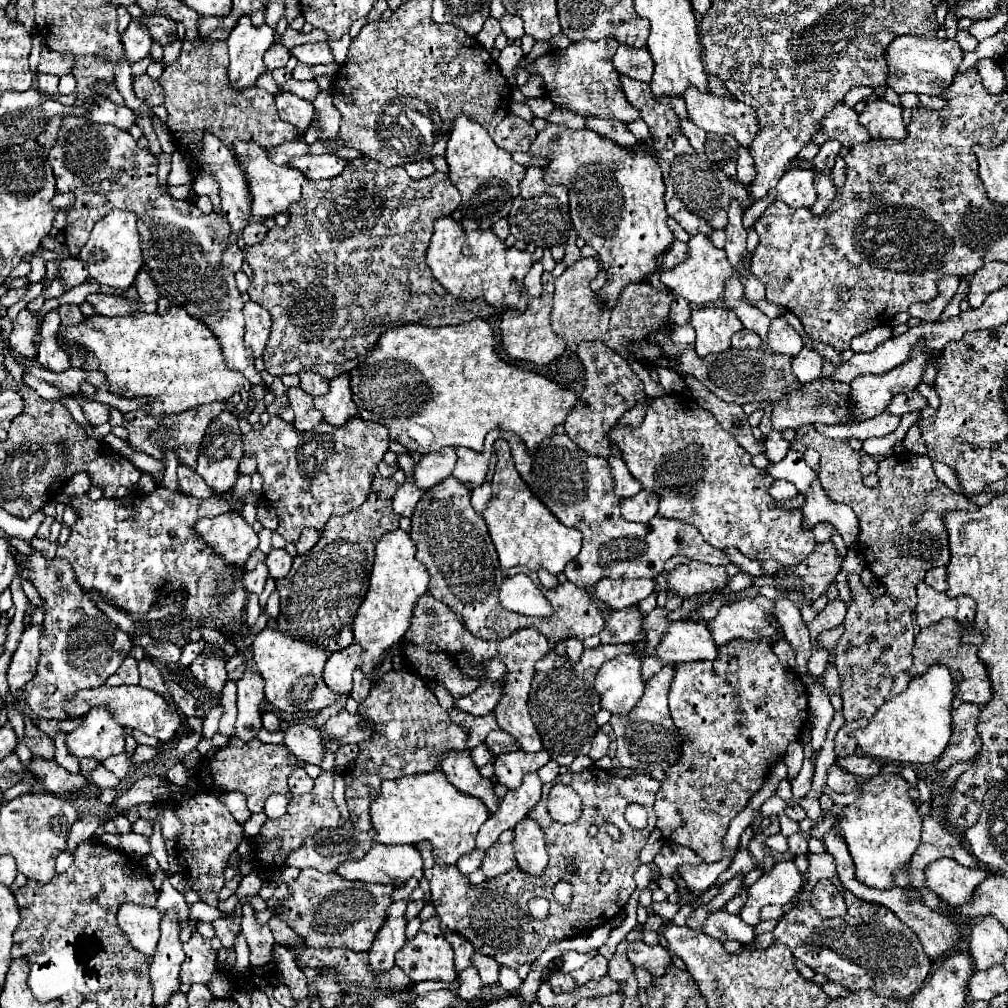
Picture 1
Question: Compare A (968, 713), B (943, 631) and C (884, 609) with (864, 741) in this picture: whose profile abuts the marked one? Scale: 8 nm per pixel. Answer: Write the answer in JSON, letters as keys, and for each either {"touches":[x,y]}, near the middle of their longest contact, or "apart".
{"A":{"touches":[950,734]},"B":{"touches":[930,666]},"C":{"touches":[890,698]}}

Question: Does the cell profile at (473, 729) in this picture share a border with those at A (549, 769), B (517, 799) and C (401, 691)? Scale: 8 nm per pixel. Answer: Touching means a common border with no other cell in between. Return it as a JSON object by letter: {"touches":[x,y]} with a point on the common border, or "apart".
{"A":"apart","B":"apart","C":{"touches":[460,727]}}

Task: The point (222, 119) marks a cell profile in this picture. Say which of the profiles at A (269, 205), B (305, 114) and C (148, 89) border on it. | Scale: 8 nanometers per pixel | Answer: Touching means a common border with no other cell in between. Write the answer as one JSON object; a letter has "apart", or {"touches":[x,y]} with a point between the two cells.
{"A":{"touches":[248,141]},"B":{"touches":[283,119]},"C":{"touches":[163,91]}}

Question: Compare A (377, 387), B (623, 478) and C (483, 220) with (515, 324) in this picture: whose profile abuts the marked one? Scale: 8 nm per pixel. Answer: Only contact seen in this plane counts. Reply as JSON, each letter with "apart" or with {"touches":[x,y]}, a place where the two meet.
{"A":{"touches":[496,342]},"B":"apart","C":"apart"}

